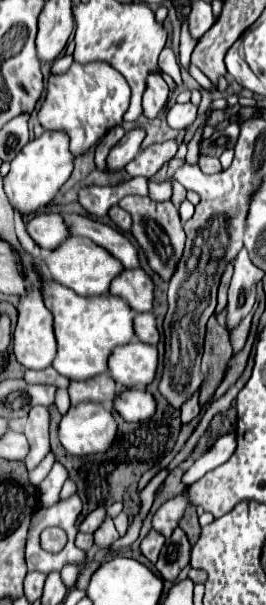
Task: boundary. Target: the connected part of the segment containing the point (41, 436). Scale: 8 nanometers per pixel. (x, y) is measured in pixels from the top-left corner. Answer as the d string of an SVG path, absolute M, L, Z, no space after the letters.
M34 406L28 414L24 434L30 444L30 452L22 460L30 470L34 470L44 456L50 452L50 442L48 442L48 408L46 406Z

